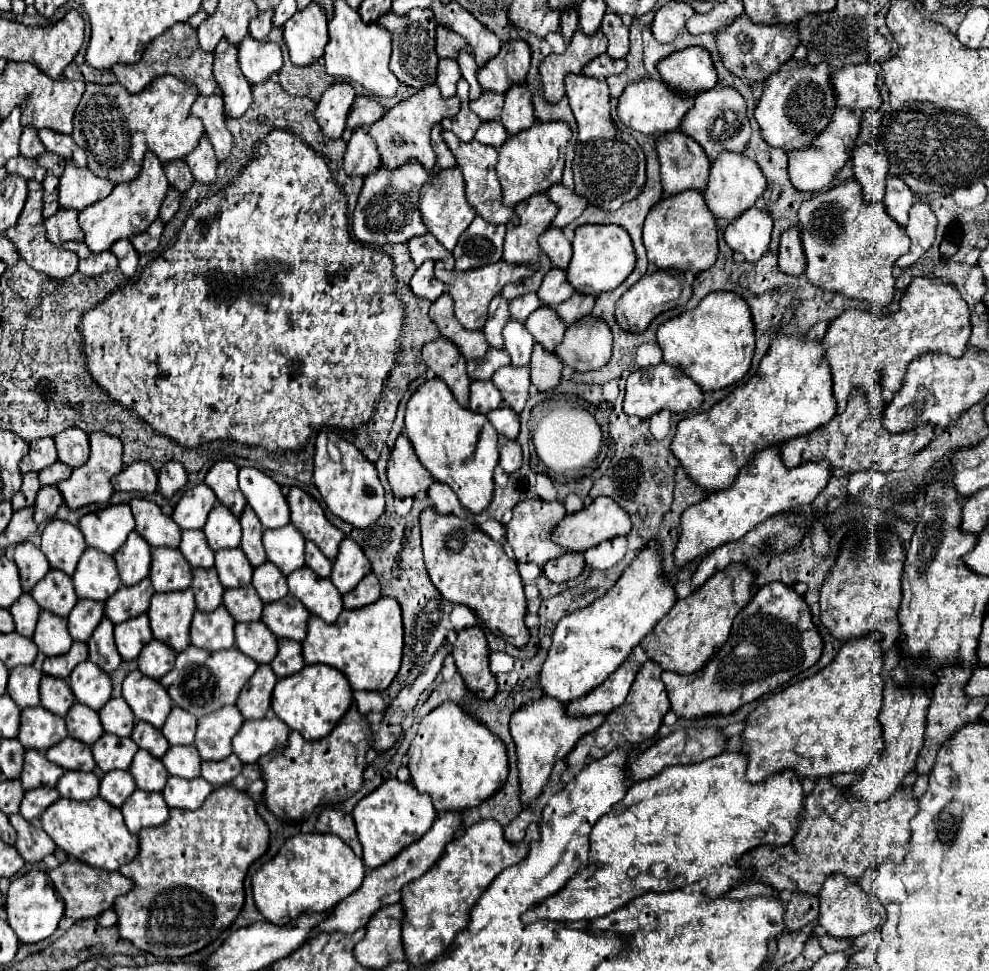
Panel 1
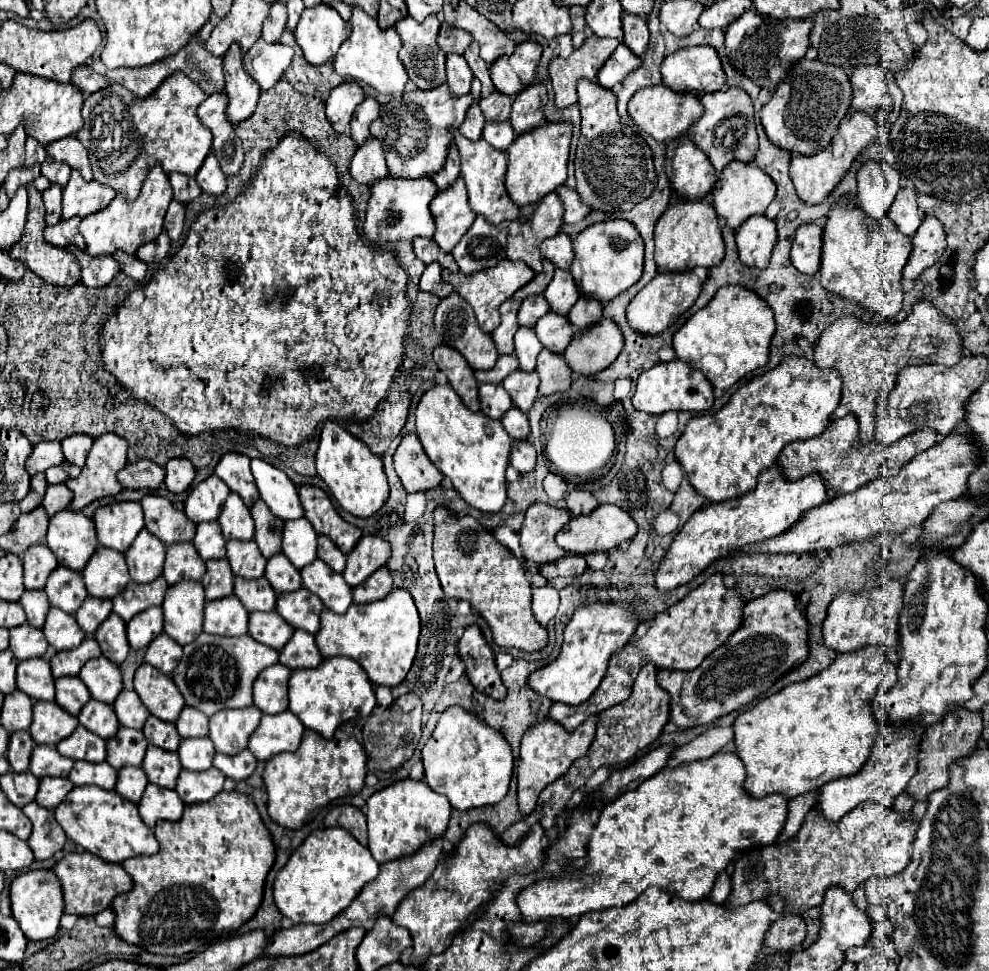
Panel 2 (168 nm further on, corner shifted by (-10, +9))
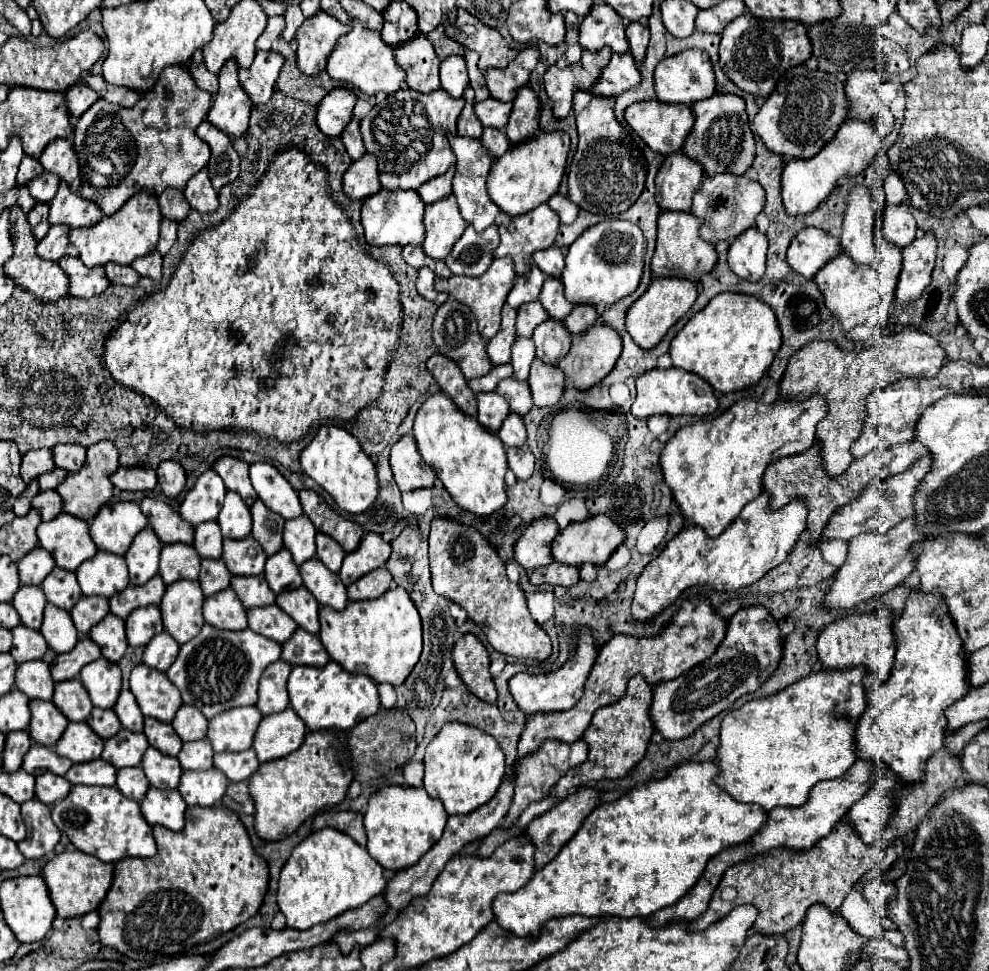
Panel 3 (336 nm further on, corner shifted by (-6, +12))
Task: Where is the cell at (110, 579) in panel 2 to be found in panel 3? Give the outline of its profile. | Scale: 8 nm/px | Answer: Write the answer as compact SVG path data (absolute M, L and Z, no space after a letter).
M98 551L86 565L78 567L76 577L84 595L112 597L128 585L128 567L124 557Z

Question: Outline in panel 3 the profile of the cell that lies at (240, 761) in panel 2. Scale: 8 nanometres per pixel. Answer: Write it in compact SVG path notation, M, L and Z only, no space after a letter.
M254 749L242 751L242 753L216 753L214 755L214 767L218 767L230 781L244 781L248 779L256 769L260 761L256 759Z

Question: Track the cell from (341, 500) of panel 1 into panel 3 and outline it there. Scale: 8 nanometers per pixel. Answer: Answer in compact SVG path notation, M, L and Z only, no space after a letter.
M320 427L312 443L300 453L302 471L328 491L336 505L348 513L366 511L378 497L378 473L370 457L362 451L358 439L340 427Z

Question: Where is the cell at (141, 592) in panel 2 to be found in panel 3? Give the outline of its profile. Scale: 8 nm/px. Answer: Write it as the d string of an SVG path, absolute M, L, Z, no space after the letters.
M160 575L152 577L146 585L128 585L122 593L110 597L110 611L122 619L126 619L134 609L144 605L158 605L164 595L164 581Z

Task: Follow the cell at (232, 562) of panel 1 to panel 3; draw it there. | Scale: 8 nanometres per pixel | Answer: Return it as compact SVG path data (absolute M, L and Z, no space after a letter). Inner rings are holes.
M224 539L224 553L222 559L232 575L260 575L264 571L266 555L262 547L252 539ZM248 549L256 549L256 557L248 555Z

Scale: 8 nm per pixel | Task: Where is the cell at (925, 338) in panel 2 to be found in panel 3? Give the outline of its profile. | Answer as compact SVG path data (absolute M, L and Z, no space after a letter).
M908 325L902 333L884 337L880 345L860 351L844 351L838 349L838 345L830 345L830 341L810 341L810 345L804 345L798 353L794 353L780 383L780 397L806 399L820 393L828 399L828 415L818 423L816 437L822 443L824 467L832 477L836 477L844 473L854 459L850 447L860 437L870 393L884 389L900 377L934 377L942 369L944 359L946 351L940 343L928 333L912 329L912 325Z

